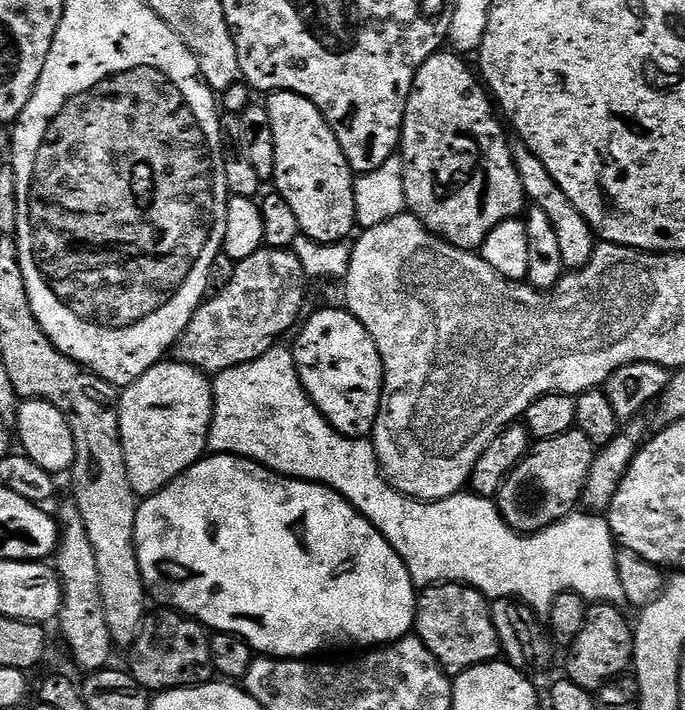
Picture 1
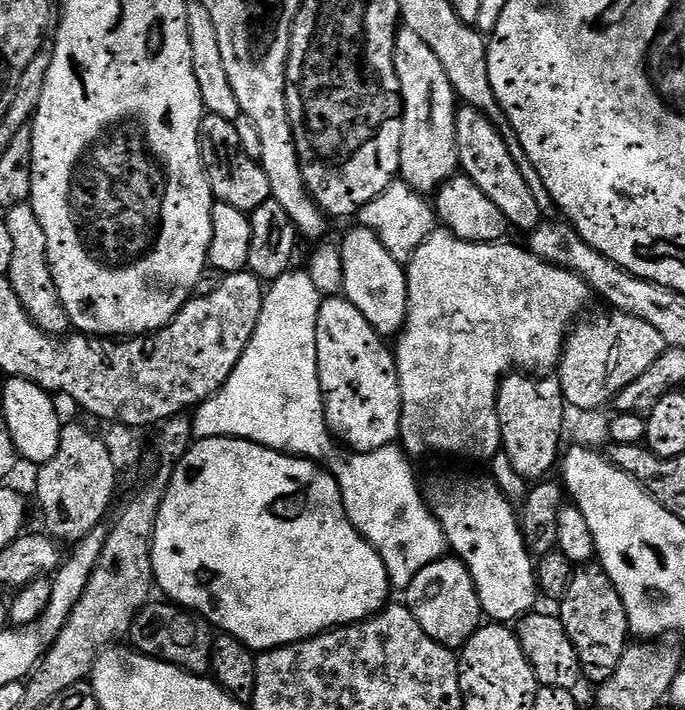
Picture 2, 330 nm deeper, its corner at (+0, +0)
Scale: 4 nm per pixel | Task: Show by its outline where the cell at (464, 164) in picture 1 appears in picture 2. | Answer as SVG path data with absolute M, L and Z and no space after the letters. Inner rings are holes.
M401 27L397 31L394 62L400 97L404 100L399 179L415 192L432 194L457 175L460 167L456 145L458 97L450 78L446 78L446 70L442 70L442 62L438 62L434 50L414 30Z

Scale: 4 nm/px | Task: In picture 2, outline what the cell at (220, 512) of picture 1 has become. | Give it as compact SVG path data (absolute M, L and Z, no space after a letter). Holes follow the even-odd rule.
M214 437L209 440L197 439L188 453L172 468L172 477L164 495L162 506L158 510L158 522L152 539L152 574L157 589L165 592L167 599L179 604L190 612L204 617L213 629L238 638L247 648L257 653L267 652L270 648L281 648L287 644L296 644L300 640L309 640L321 632L330 632L333 628L342 628L349 624L358 624L376 615L389 603L390 585L388 571L382 558L361 536L359 530L350 522L344 509L344 499L340 487L328 469L310 460L298 456L288 456L285 452L275 452L261 444L249 440L237 440L234 437Z

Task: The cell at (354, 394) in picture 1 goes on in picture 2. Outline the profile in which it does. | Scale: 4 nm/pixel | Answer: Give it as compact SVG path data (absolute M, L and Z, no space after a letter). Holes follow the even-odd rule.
M343 295L325 299L318 310L316 345L318 346L318 378L324 395L324 417L333 436L341 445L354 452L376 452L395 445L400 438L400 379L393 349L386 345L385 337L376 333L374 326Z

